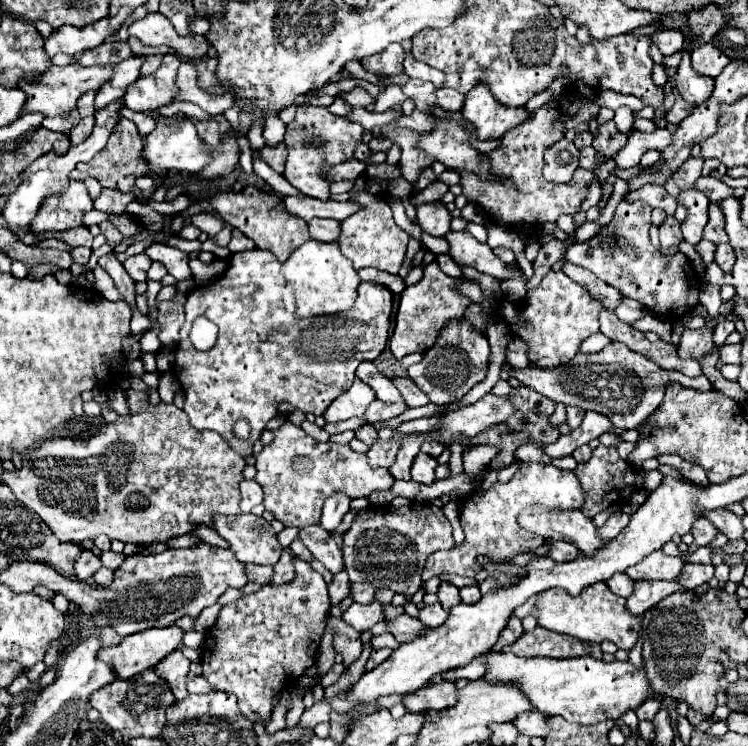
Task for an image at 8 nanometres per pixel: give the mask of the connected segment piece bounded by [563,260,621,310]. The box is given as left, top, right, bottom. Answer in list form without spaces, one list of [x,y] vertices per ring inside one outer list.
[[[563,260],[563,272],[575,280],[577,284],[581,284],[595,300],[599,300],[607,310],[613,310],[619,302],[621,302],[621,292],[609,284],[605,284],[603,280],[599,280],[593,272],[569,262],[569,260]]]

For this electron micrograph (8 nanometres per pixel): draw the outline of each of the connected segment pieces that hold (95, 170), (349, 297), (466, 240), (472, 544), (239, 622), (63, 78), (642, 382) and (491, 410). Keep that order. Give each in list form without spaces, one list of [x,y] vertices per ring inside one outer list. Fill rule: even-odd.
[[[123,118],[117,124],[117,128],[113,130],[113,134],[109,136],[107,146],[93,160],[89,160],[85,164],[77,164],[77,170],[97,178],[99,184],[105,186],[105,188],[117,188],[117,190],[127,192],[135,184],[135,180],[139,176],[149,172],[149,166],[141,160],[141,150],[143,150],[143,138],[139,136],[135,124],[131,120],[127,120],[127,118]]]
[[[307,240],[303,246],[299,246],[283,264],[281,274],[293,286],[297,318],[339,314],[349,310],[355,304],[357,286],[361,282],[353,264],[349,264],[349,260],[339,252],[339,244],[335,242],[323,244],[317,240]]]
[[[447,232],[445,240],[449,244],[449,256],[457,266],[471,266],[479,272],[485,272],[497,280],[519,278],[521,270],[507,270],[505,264],[491,252],[487,244],[477,242],[469,232]]]
[[[523,462],[521,468],[513,474],[513,478],[507,484],[497,482],[487,492],[475,492],[475,494],[469,494],[463,498],[461,526],[465,528],[465,540],[463,540],[463,544],[459,544],[451,550],[433,552],[423,568],[423,580],[429,580],[443,572],[473,578],[473,574],[477,574],[481,570],[481,566],[477,564],[479,554],[483,554],[491,562],[499,562],[499,560],[509,560],[519,552],[533,552],[535,548],[539,548],[545,540],[533,532],[523,530],[517,522],[519,512],[531,504],[581,508],[583,490],[581,490],[575,474],[569,470],[559,470],[553,464]]]
[[[297,556],[293,560],[293,566],[295,578],[291,582],[281,586],[261,586],[261,590],[257,590],[255,594],[243,596],[223,606],[217,622],[205,632],[203,642],[203,678],[211,684],[213,690],[235,694],[239,700],[241,714],[251,716],[251,720],[263,724],[267,724],[271,718],[273,696],[297,678],[301,678],[301,674],[315,664],[325,628],[325,618],[329,614],[329,594],[323,576]]]
[[[49,66],[45,70],[45,74],[33,78],[33,80],[21,80],[17,86],[21,90],[25,90],[29,96],[29,100],[25,102],[25,114],[39,112],[45,118],[49,118],[49,116],[59,116],[63,112],[71,112],[81,94],[85,94],[89,90],[99,90],[103,86],[103,82],[111,78],[111,70],[113,70],[113,66],[91,66],[91,68],[85,68],[85,66],[65,66],[65,68]]]
[[[611,342],[597,354],[577,354],[573,360],[569,360],[569,364],[561,364],[559,368],[511,368],[509,374],[555,402],[579,406],[583,410],[595,410],[607,416],[619,430],[637,428],[661,404],[665,386],[669,382],[679,382],[683,387],[700,392],[713,389],[704,374],[694,378],[686,377],[680,371],[663,370],[653,360],[629,350],[621,342]],[[633,374],[639,380],[633,380]]]
[[[485,394],[481,400],[477,400],[475,404],[469,404],[469,406],[461,406],[449,414],[445,414],[441,418],[441,424],[437,426],[437,430],[431,430],[431,434],[447,448],[451,448],[451,457],[449,465],[451,468],[451,476],[463,472],[463,460],[461,460],[461,454],[463,454],[463,436],[467,438],[473,438],[475,434],[479,434],[481,430],[493,426],[493,424],[499,424],[499,422],[505,422],[511,414],[515,412],[513,404],[509,404],[509,400],[505,396],[493,396],[493,394]]]

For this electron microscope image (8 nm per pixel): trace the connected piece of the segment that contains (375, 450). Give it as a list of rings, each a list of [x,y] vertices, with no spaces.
[[[397,436],[393,440],[379,440],[377,444],[373,444],[373,448],[367,452],[367,460],[371,464],[371,468],[391,468],[395,462],[395,454],[399,450],[399,440]]]

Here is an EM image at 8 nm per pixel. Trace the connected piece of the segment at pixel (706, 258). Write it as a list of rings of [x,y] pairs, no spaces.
[[[701,240],[697,246],[695,246],[695,250],[701,254],[701,258],[703,258],[703,266],[709,266],[711,262],[713,262],[713,258],[715,258],[715,244],[713,242],[707,242],[707,240]]]

